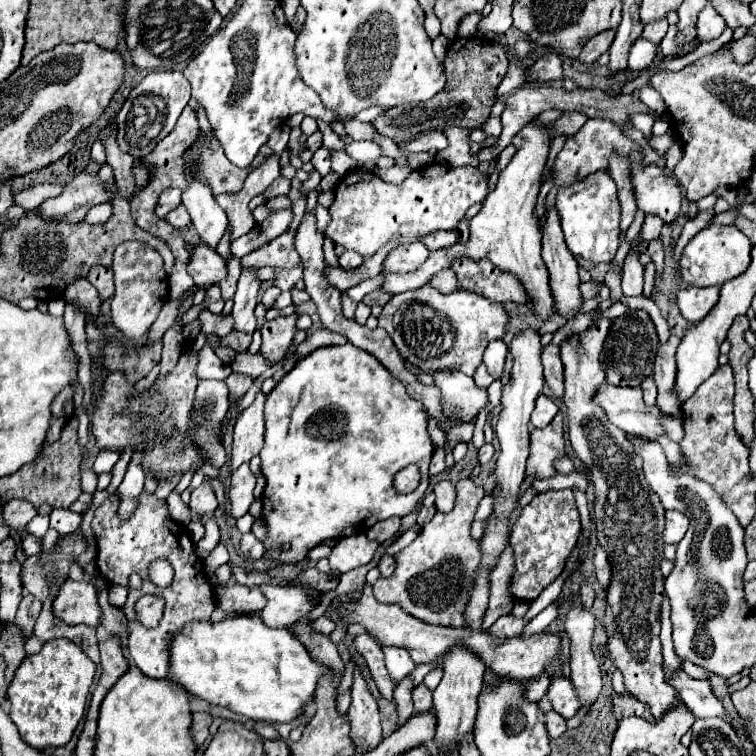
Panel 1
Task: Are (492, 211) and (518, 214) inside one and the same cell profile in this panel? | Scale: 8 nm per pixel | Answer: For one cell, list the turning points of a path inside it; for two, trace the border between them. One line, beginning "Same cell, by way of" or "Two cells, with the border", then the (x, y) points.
Same cell, by way of (505, 217)

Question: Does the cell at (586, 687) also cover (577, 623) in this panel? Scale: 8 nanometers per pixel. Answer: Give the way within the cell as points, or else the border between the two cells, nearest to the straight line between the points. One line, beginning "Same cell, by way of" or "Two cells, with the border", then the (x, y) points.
Same cell, by way of (582, 683)

